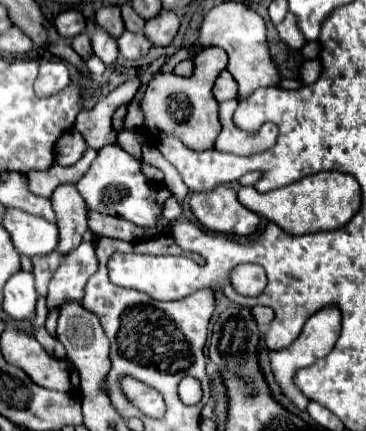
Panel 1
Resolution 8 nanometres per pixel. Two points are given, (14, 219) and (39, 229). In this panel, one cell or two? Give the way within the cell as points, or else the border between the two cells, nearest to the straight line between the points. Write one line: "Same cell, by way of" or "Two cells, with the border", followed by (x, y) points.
Same cell, by way of (34, 223)

